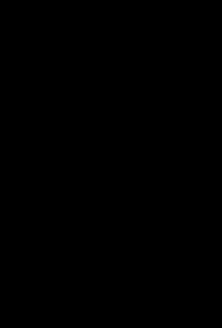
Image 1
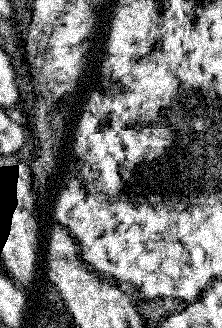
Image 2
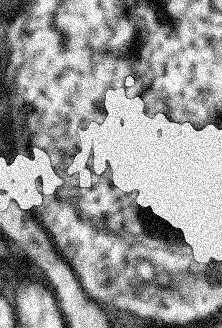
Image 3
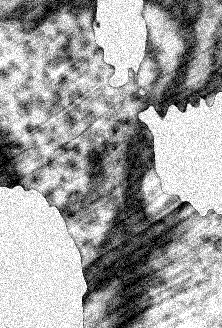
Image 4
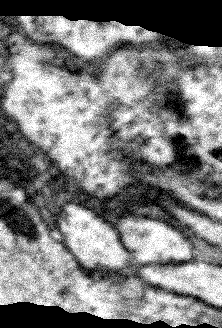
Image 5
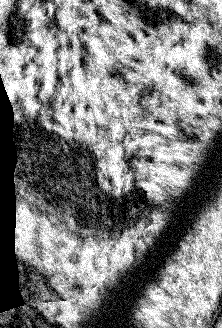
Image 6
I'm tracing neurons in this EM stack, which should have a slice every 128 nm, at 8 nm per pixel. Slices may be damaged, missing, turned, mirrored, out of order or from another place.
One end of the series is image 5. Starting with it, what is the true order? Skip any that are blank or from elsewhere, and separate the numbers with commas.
5, 4, 6, 2, 3

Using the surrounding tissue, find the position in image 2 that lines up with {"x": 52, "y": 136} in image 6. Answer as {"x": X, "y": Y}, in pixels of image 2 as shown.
{"x": 182, "y": 110}

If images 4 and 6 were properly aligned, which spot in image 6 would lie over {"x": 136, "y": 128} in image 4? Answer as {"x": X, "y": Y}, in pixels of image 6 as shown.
{"x": 199, "y": 128}

